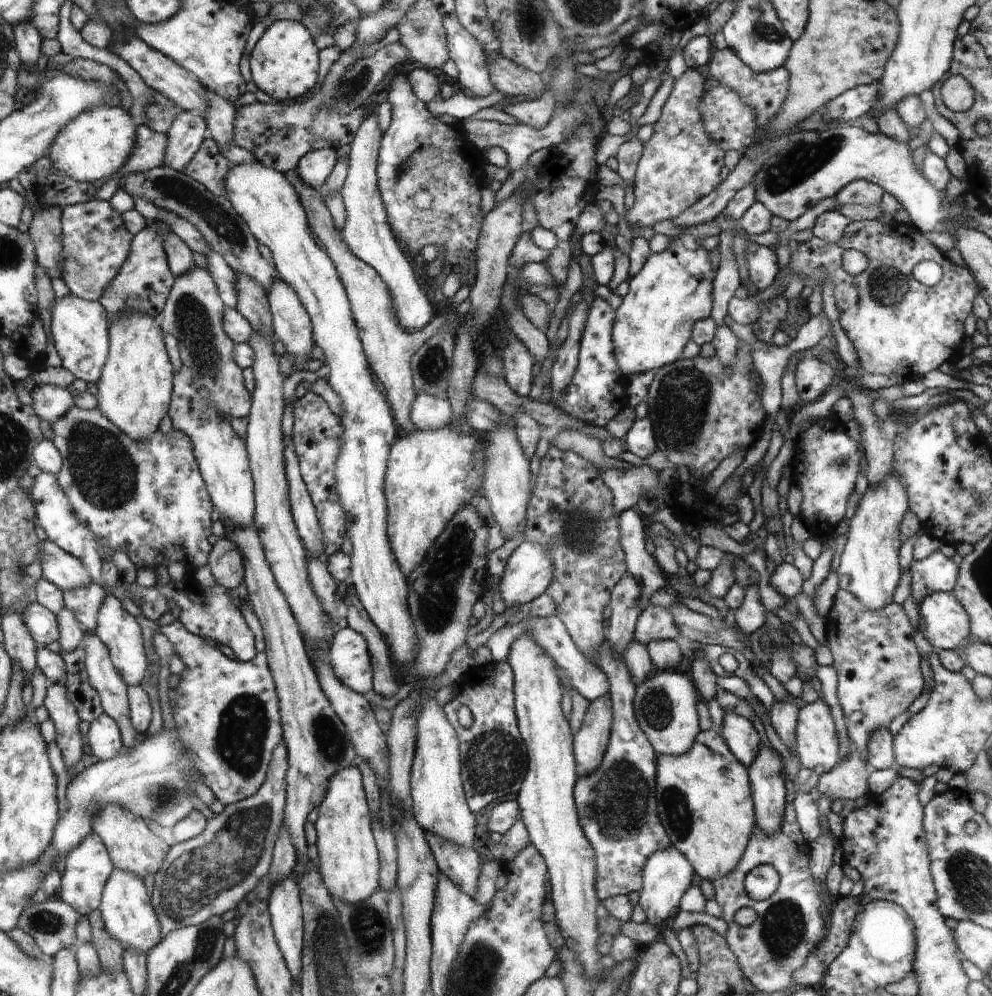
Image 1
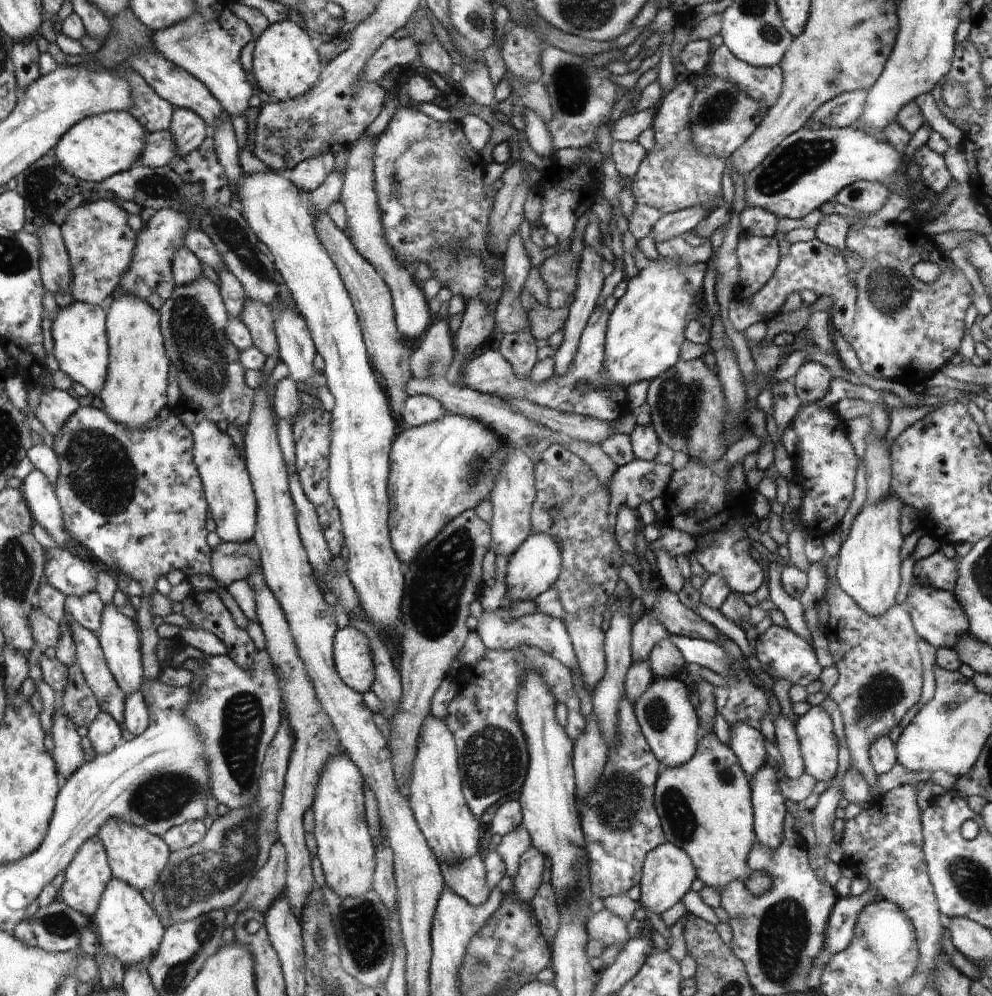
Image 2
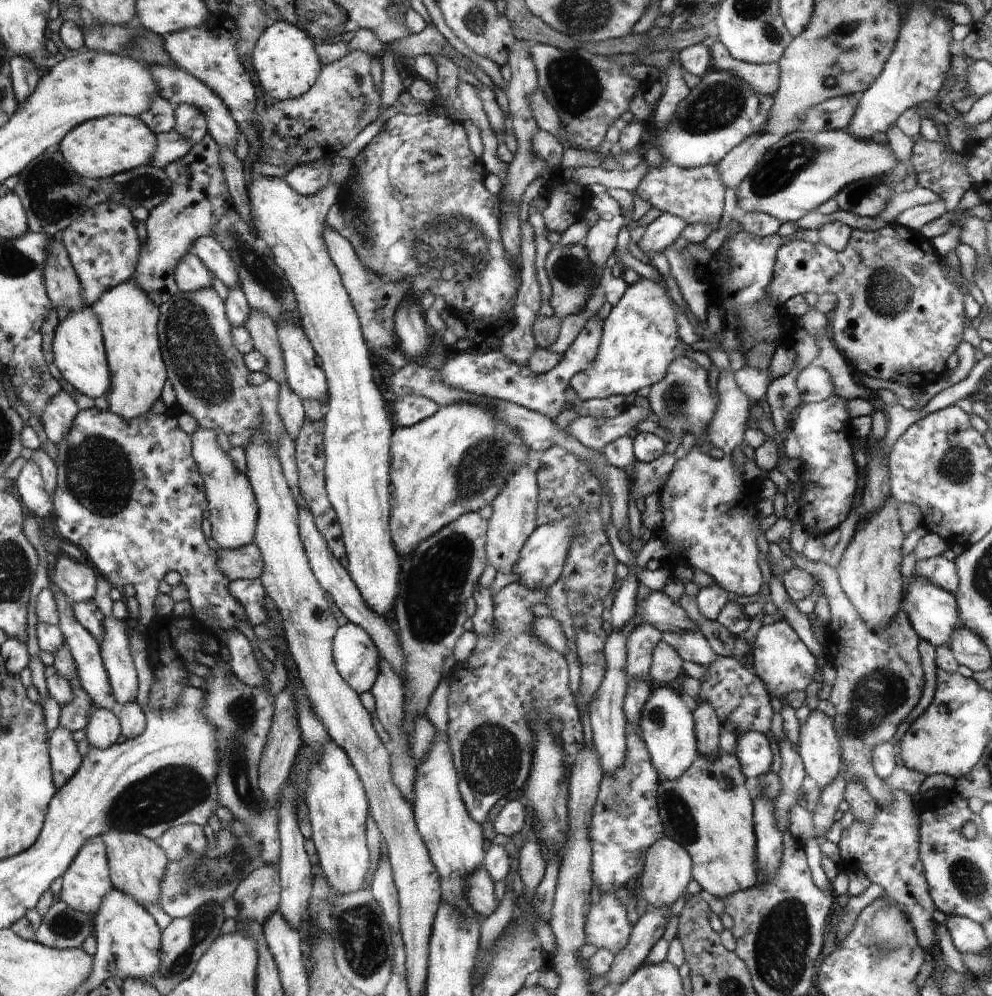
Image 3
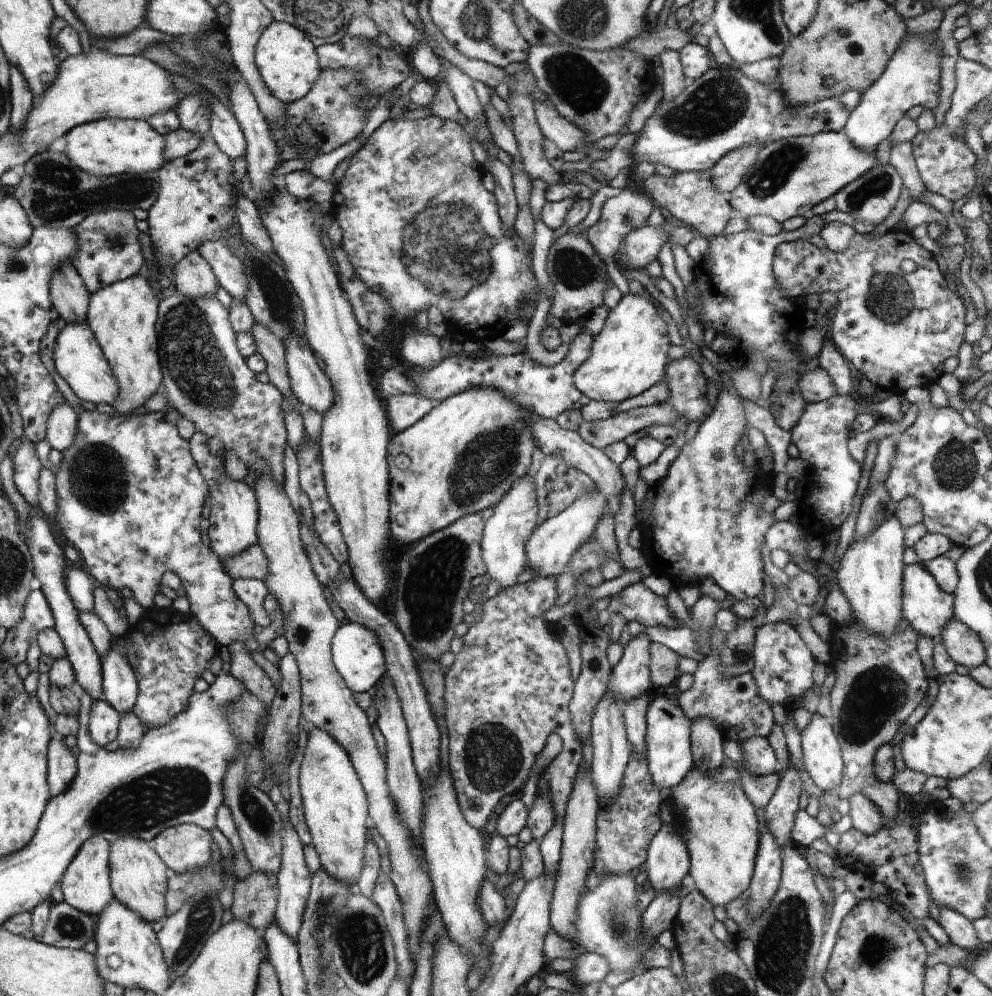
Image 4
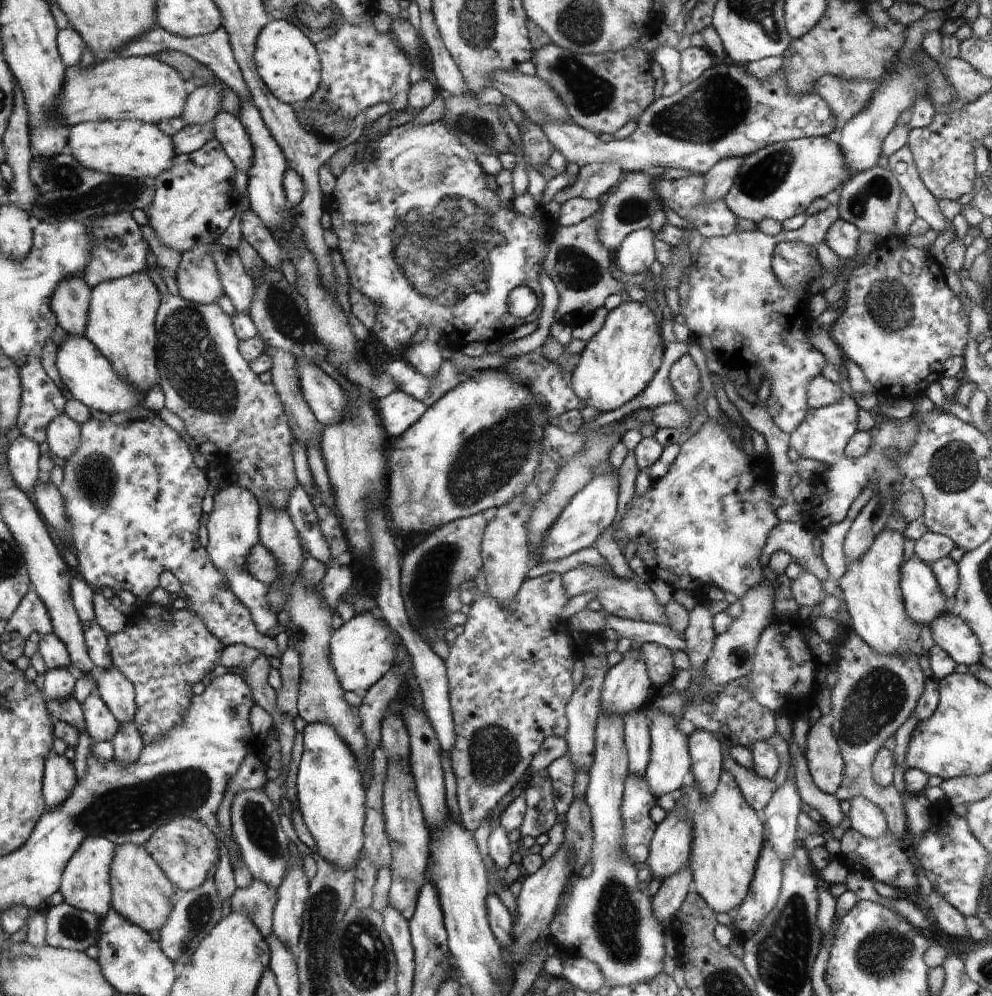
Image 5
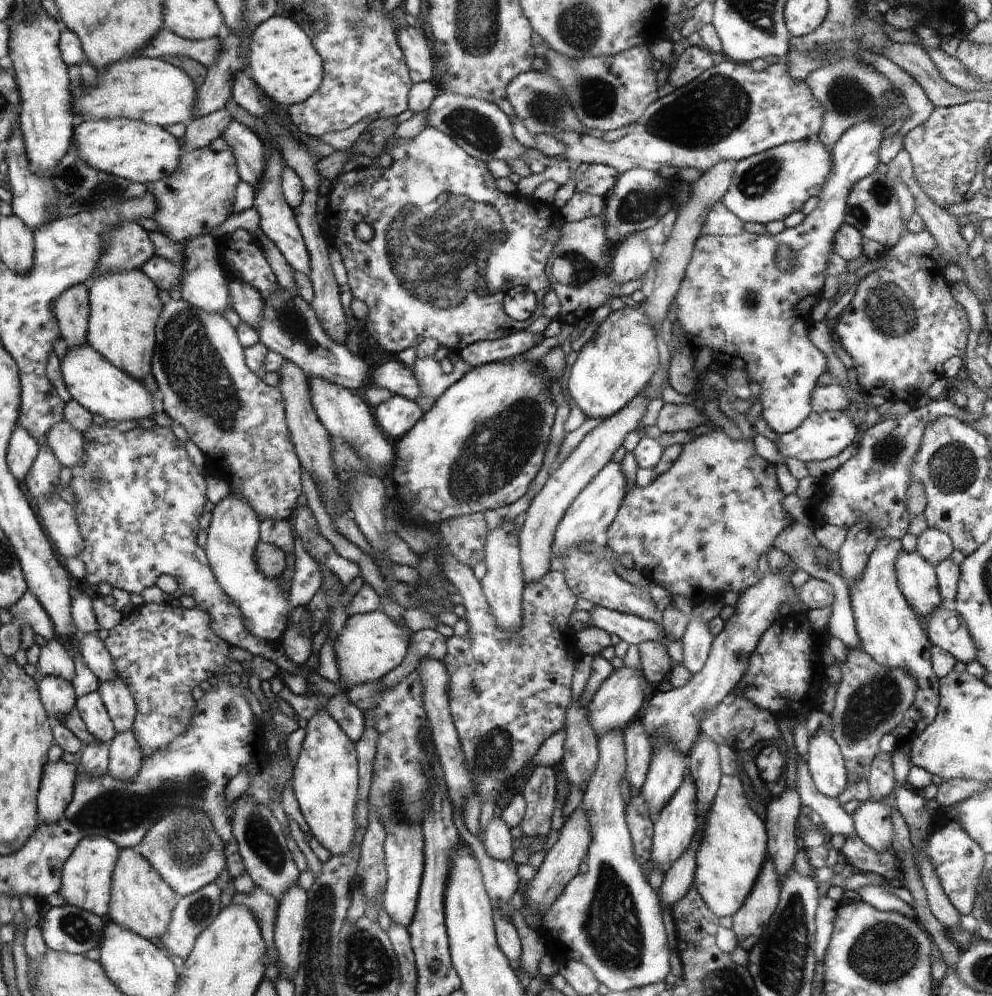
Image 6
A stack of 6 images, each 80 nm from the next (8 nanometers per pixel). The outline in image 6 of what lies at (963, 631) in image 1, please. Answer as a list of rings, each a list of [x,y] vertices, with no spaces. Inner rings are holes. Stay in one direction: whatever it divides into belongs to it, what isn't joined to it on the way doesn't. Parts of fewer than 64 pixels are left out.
[[[901,551],[894,570],[900,592],[918,616],[926,617],[943,604],[938,592],[935,568],[915,551]]]

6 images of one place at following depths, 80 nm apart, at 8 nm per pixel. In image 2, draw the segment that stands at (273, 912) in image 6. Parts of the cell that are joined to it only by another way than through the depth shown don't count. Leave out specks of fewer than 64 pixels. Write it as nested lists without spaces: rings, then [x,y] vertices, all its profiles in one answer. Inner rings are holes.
[[[280,841],[271,848],[267,863],[255,874],[250,886],[244,891],[243,898],[235,904],[234,910],[258,909],[265,913],[270,905],[283,894],[287,877],[286,849]]]

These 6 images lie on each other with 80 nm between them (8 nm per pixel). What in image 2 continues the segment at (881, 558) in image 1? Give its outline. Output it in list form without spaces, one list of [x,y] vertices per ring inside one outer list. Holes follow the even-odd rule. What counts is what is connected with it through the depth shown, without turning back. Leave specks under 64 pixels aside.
[[[890,492],[875,503],[864,506],[862,511],[853,520],[848,529],[848,536],[841,544],[835,580],[840,588],[860,605],[860,608],[870,616],[879,617],[887,613],[896,604],[896,594],[900,586],[900,549],[903,543],[903,534],[900,530],[901,510],[904,501]]]

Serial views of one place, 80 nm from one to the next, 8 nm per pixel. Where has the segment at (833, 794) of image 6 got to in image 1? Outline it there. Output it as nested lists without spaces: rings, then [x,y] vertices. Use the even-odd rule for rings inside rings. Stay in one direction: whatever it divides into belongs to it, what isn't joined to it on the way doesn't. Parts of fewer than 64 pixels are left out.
[[[822,698],[799,708],[796,736],[794,749],[801,766],[819,776],[841,759],[836,725]]]

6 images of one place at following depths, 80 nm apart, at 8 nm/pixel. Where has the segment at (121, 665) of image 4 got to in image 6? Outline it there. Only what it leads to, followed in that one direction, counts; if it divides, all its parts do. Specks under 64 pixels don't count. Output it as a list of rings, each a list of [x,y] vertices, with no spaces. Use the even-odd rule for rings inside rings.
[[[118,676],[99,683],[97,688],[103,703],[107,707],[109,717],[118,733],[133,728],[137,713],[136,701],[128,685]]]

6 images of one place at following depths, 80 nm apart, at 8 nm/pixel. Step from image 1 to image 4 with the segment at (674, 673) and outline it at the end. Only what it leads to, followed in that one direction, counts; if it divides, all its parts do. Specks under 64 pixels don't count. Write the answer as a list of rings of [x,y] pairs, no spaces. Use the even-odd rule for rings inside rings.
[[[661,695],[647,708],[645,757],[652,780],[660,790],[678,786],[693,770],[695,764],[694,749],[690,746],[690,720],[680,707],[682,706],[672,704],[665,695]]]

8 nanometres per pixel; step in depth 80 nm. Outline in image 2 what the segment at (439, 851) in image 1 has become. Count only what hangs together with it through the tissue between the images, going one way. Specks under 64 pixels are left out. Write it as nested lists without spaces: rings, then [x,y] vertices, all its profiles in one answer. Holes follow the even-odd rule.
[[[471,856],[463,862],[440,864],[440,868],[446,887],[463,896],[469,903],[479,905],[489,897],[485,864],[480,856]]]

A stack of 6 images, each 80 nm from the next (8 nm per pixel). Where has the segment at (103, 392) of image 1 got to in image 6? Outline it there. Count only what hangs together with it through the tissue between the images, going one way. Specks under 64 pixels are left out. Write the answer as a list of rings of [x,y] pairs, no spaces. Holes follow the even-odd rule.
[[[141,270],[125,273],[100,273],[87,283],[89,288],[90,326],[87,343],[116,368],[142,380],[150,374],[150,358],[155,350],[156,320],[163,312],[154,281]]]

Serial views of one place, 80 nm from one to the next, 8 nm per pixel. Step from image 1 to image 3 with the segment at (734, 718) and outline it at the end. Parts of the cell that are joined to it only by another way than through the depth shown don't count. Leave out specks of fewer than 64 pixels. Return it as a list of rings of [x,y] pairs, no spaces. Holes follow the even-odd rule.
[[[744,731],[737,736],[736,756],[743,772],[751,777],[759,777],[770,770],[772,752],[766,735],[756,731]]]

